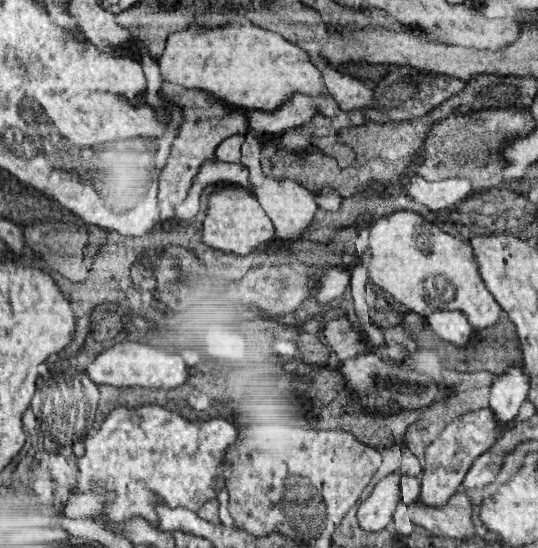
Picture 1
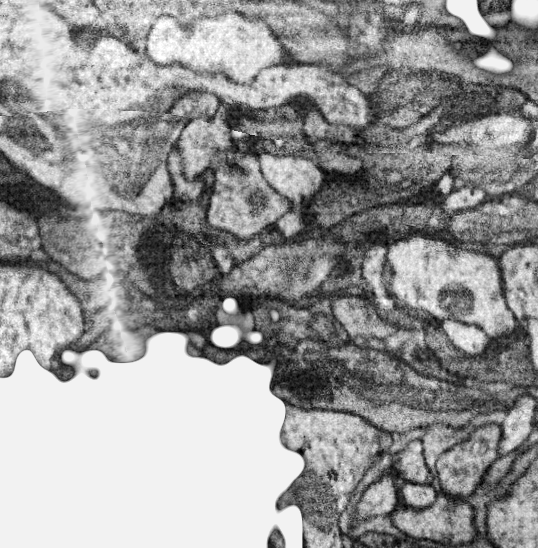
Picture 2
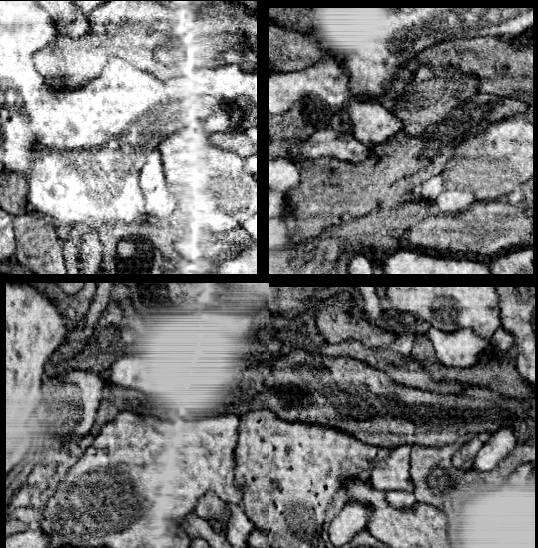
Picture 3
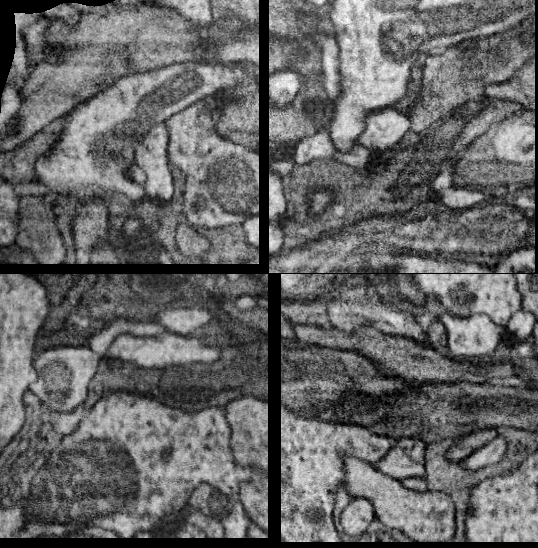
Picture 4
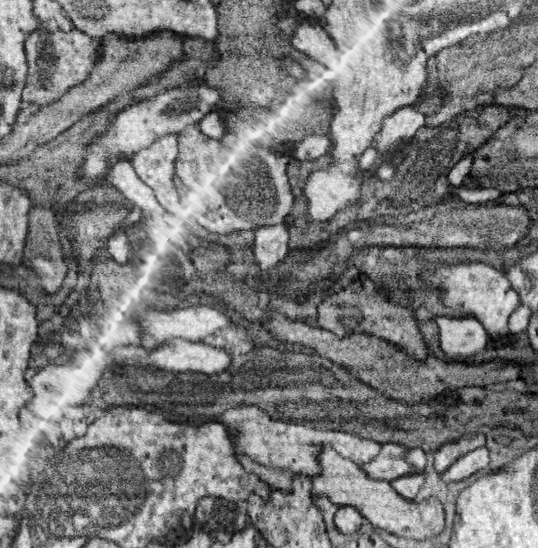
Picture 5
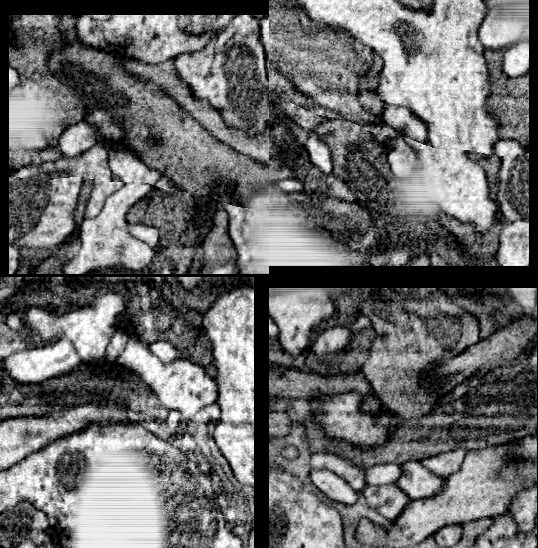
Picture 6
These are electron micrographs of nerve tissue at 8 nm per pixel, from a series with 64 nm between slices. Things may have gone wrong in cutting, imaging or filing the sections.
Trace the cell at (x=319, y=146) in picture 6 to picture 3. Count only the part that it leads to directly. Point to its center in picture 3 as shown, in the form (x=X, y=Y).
(x=431, y=189)

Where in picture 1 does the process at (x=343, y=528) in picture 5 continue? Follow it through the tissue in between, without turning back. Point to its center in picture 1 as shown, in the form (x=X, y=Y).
(x=376, y=513)

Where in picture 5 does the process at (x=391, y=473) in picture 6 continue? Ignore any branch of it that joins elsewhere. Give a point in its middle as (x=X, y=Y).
(x=417, y=456)

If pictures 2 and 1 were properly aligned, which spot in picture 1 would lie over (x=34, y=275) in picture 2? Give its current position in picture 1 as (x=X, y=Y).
(x=22, y=282)

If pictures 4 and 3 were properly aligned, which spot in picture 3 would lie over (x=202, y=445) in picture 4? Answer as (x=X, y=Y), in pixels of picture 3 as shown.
(x=208, y=457)

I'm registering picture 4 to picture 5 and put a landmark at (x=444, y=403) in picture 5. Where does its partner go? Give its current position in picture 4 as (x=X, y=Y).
(x=451, y=401)

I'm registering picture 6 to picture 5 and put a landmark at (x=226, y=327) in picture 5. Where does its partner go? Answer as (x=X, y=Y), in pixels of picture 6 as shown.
(x=17, y=331)

